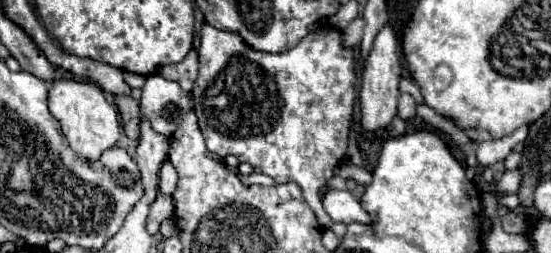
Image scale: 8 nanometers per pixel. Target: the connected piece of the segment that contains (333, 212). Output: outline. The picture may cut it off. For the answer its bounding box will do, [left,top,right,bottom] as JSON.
[323,190,371,224]

